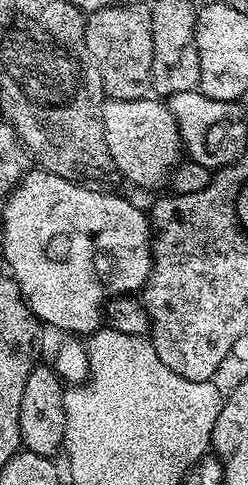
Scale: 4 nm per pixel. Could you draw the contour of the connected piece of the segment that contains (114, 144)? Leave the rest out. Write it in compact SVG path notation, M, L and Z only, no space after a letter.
M158 97L104 101L103 131L116 171L120 175L127 174L128 180L135 186L151 190L154 186L161 185L166 178L168 181L169 175L180 161L179 129L170 110Z

